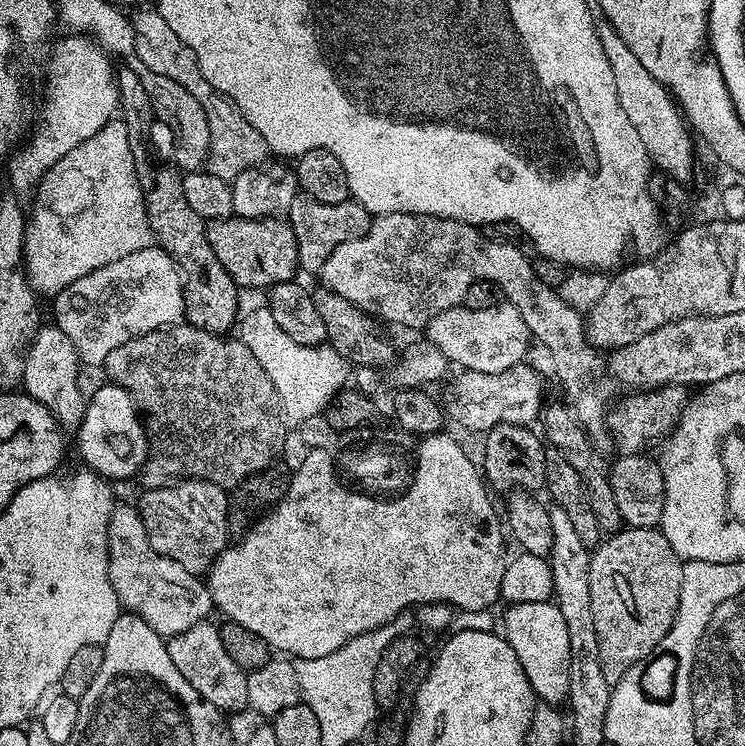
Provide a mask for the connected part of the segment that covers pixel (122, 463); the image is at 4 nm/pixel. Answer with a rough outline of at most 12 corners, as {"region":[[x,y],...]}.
{"region":[[111,382],[91,393],[80,456],[109,482],[137,475],[148,433]]}

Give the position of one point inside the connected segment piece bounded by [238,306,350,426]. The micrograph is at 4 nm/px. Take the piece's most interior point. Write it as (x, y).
(306, 379)

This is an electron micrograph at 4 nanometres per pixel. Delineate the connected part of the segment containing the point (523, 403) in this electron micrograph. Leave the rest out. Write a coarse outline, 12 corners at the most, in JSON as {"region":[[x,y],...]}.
{"region":[[530,366],[459,373],[446,412],[483,434],[531,425],[544,380]]}

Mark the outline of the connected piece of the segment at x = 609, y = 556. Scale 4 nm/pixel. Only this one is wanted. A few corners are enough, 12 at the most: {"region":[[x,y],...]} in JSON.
{"region":[[654,528],[601,539],[590,611],[606,682],[663,645],[684,564]]}

